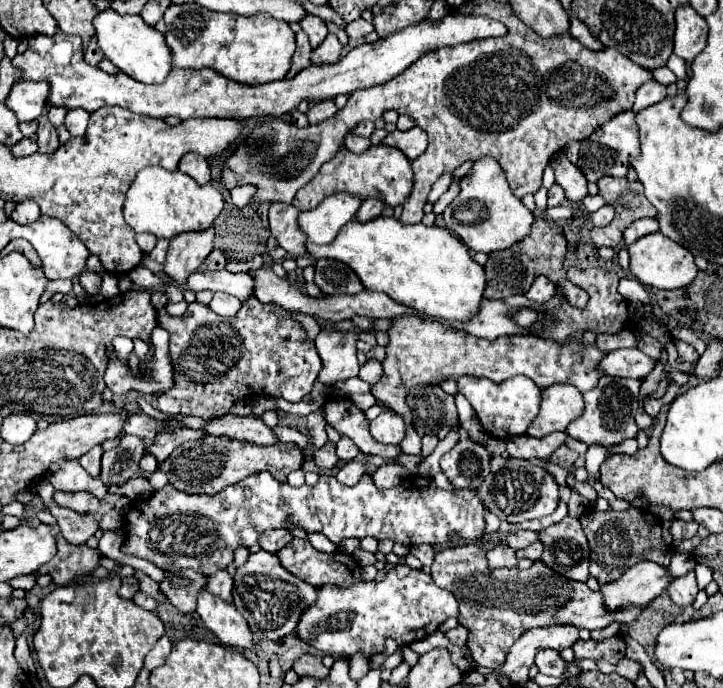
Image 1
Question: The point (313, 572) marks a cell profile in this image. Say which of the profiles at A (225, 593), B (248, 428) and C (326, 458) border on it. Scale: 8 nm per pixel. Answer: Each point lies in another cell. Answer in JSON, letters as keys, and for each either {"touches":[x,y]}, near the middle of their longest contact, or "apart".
{"A":"apart","B":"apart","C":"apart"}

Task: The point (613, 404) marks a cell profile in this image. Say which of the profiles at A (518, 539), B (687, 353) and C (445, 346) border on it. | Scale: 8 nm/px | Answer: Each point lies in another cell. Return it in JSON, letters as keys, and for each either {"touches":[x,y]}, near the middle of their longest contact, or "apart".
{"A":"apart","B":"apart","C":{"touches":[595,386]}}

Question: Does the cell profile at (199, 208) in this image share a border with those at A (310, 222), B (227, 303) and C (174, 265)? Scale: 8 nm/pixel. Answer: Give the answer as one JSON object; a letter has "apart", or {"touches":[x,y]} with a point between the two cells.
{"A":"apart","B":"apart","C":{"touches":[191,231]}}

